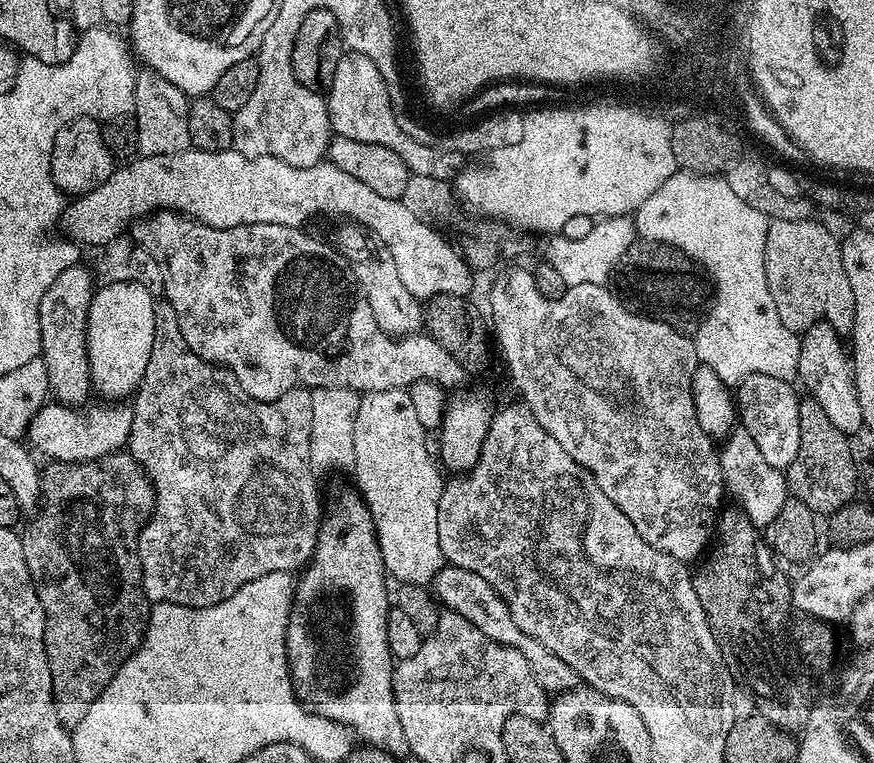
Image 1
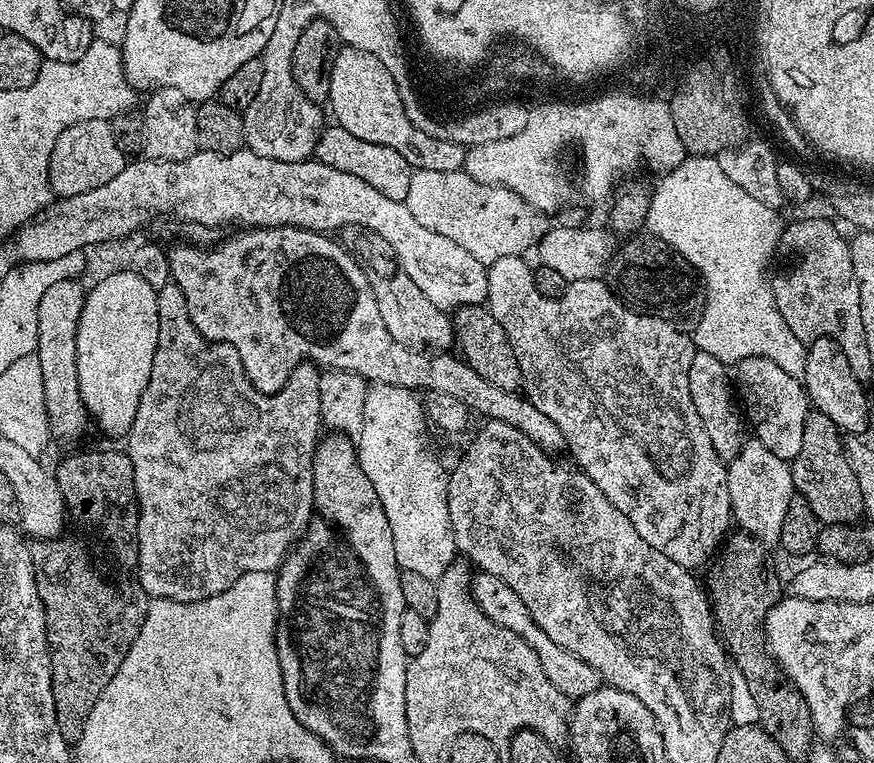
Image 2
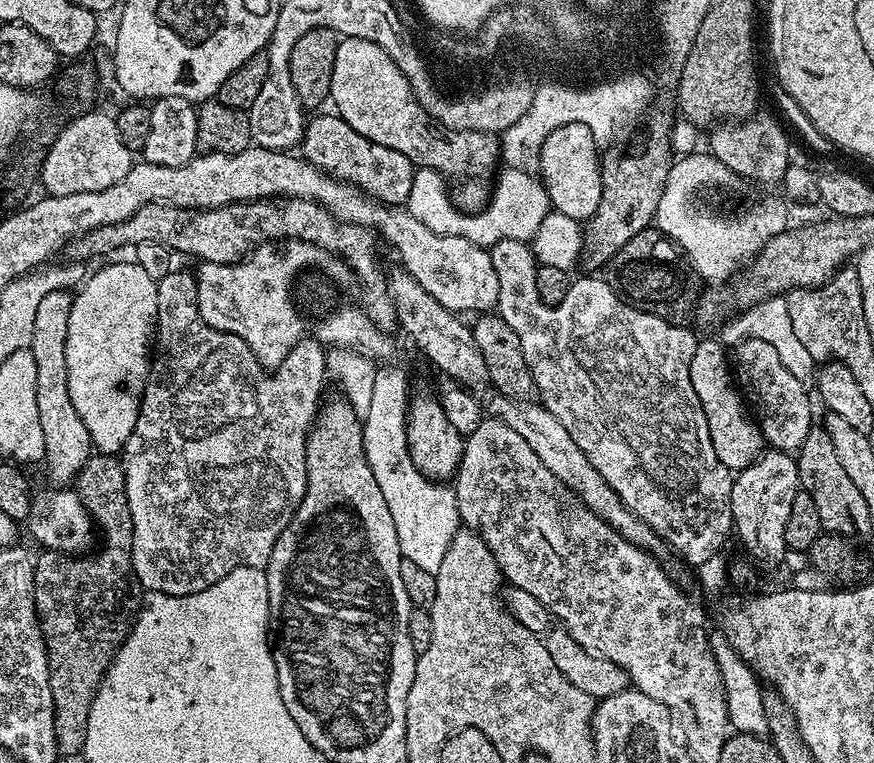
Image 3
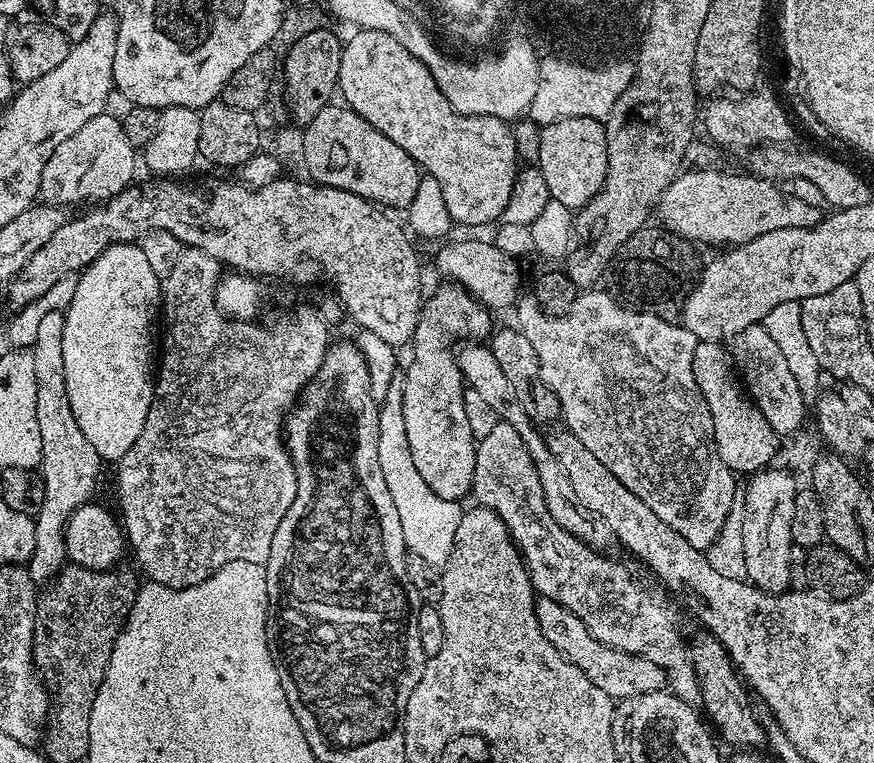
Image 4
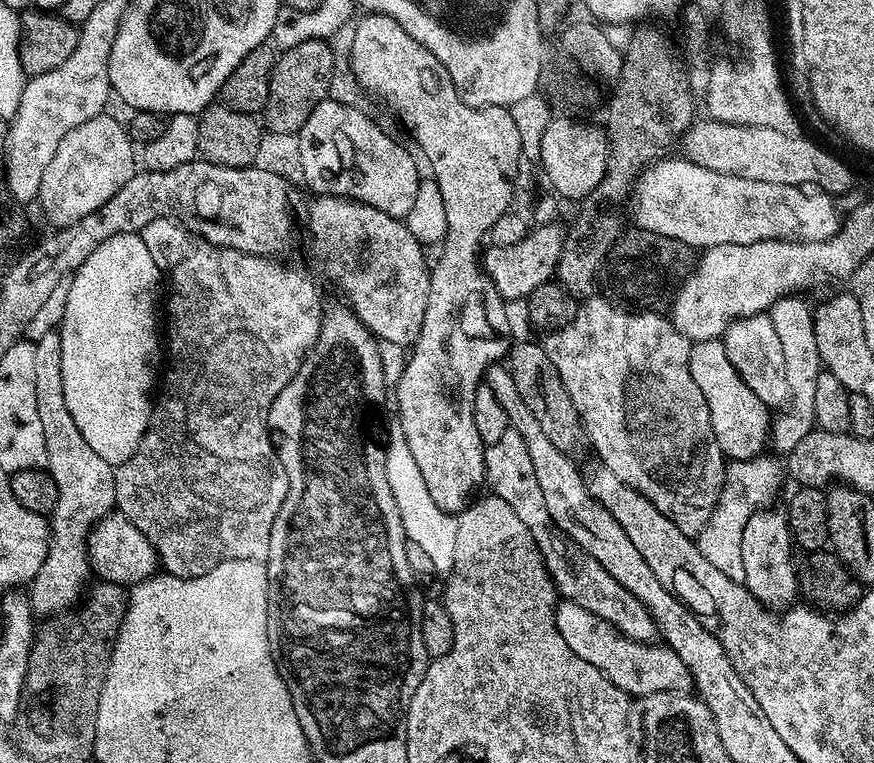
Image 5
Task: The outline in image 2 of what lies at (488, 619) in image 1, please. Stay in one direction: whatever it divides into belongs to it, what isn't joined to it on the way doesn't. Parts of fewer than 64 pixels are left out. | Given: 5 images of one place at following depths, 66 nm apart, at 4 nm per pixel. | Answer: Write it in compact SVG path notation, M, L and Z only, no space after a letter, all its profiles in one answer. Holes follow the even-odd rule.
M477 571L471 577L470 591L472 599L482 610L482 614L486 614L486 618L490 618L495 624L506 630L512 630L532 647L534 654L538 654L538 662L542 662L542 670L546 674L546 678L550 678L550 682L554 686L558 686L558 690L562 690L562 694L566 694L569 698L579 698L596 692L602 687L600 675L589 664L582 662L580 658L570 654L562 646L558 646L558 642L550 642L550 638L542 630L542 626L538 626L538 622L534 622L534 618L530 618L526 606L518 598L518 594L514 594L514 590L510 590L510 586L506 586L506 582L502 582L502 578L494 578L489 572Z

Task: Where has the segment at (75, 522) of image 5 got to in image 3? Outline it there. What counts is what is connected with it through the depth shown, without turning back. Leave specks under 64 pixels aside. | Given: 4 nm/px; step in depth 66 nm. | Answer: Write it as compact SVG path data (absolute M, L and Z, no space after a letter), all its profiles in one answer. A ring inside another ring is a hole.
M56 288L42 298L34 317L31 347L34 366L38 366L38 419L42 422L44 439L43 463L48 464L48 476L58 484L56 486L71 485L82 466L94 455L90 430L86 430L86 422L78 418L78 410L74 410L74 402L70 402L70 382L66 374L66 334L70 330L72 297L71 291Z

